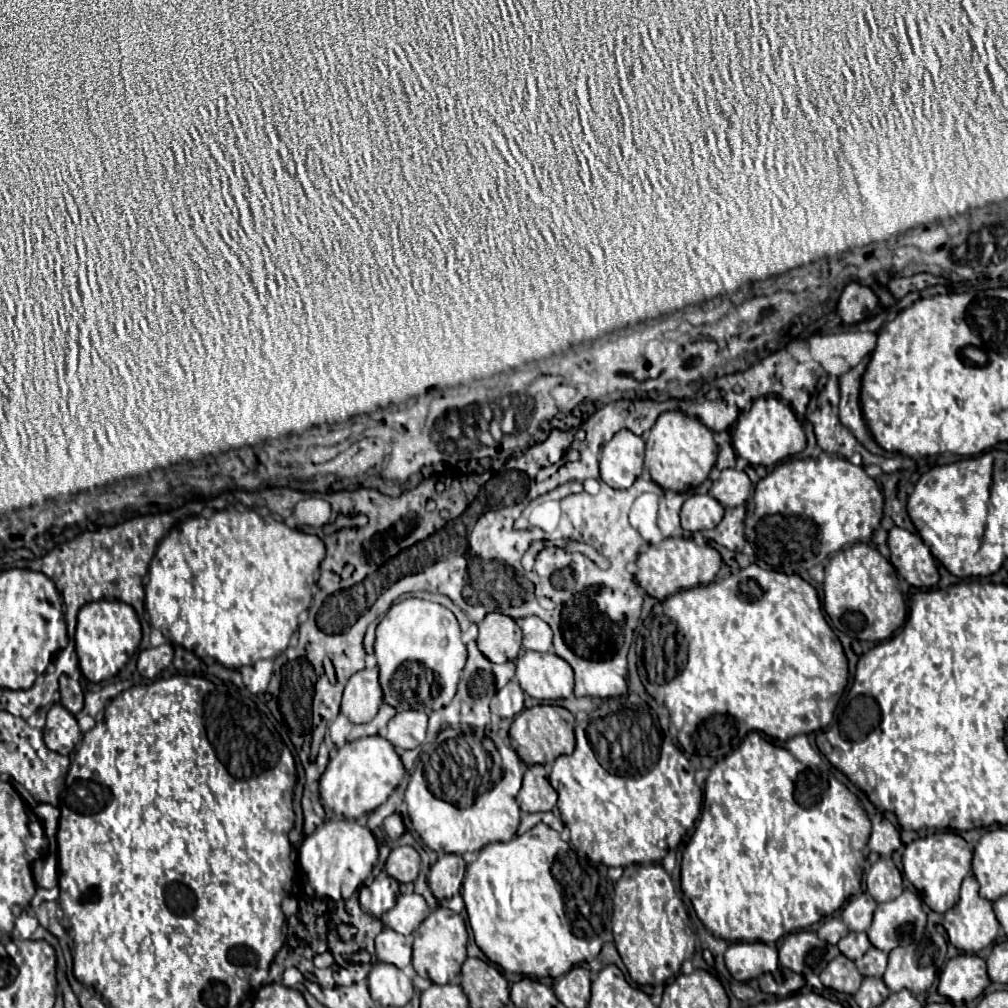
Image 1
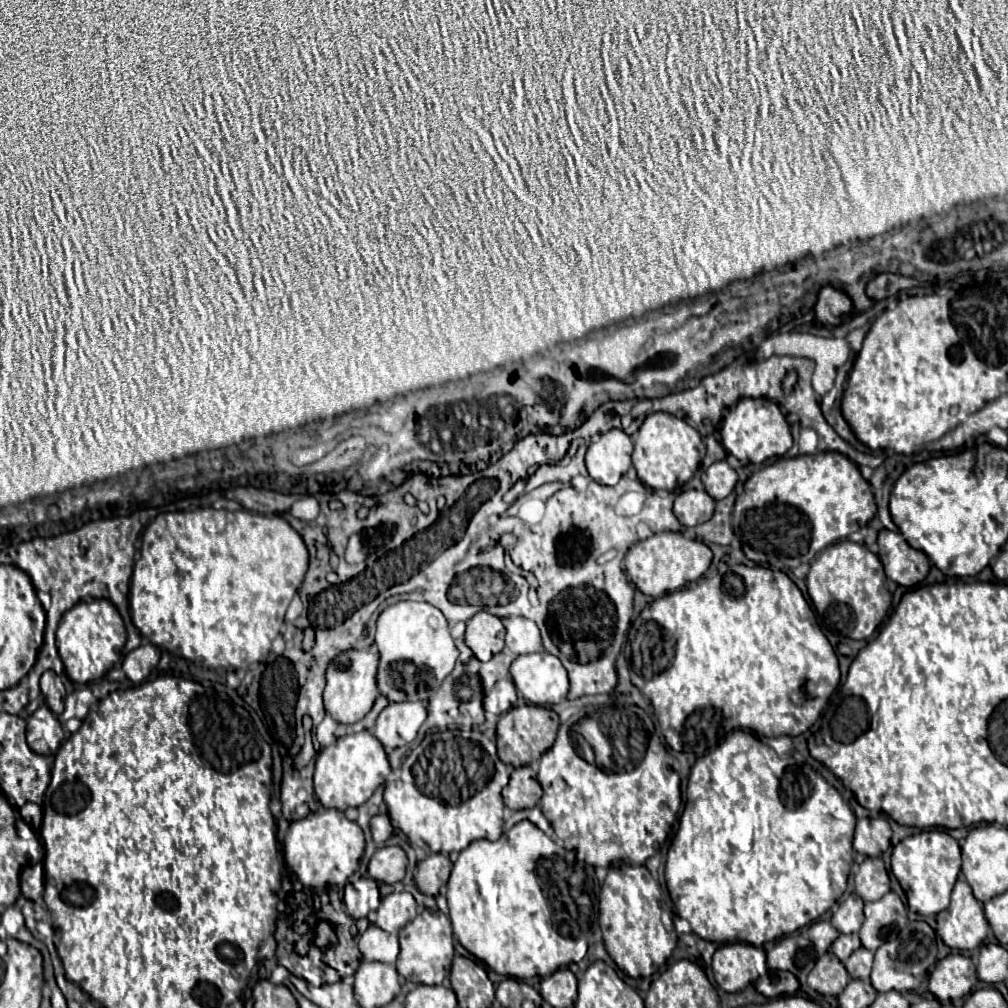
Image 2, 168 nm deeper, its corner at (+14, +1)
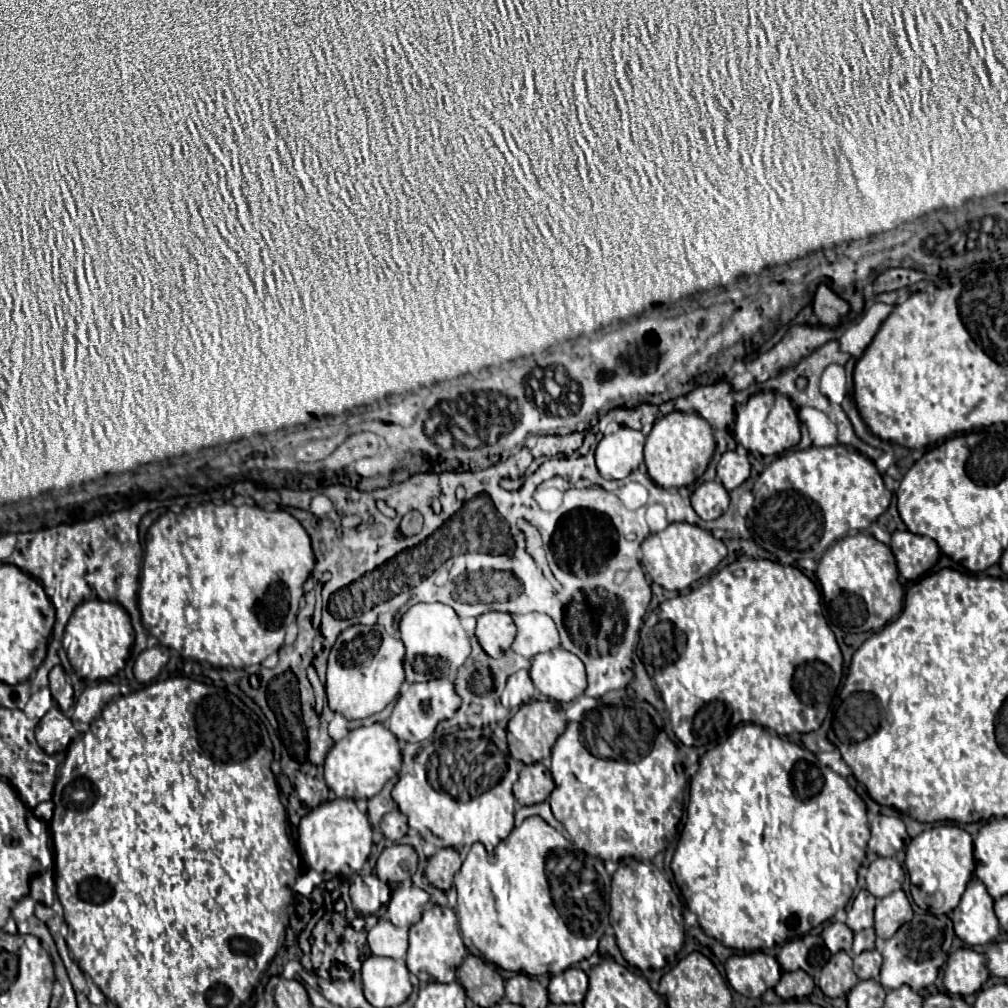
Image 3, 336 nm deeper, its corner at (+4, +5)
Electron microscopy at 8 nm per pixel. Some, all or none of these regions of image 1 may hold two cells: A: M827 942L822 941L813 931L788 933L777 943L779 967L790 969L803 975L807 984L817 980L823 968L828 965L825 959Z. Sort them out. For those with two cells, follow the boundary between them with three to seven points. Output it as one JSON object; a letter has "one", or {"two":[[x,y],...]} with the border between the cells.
{"A":"one"}

